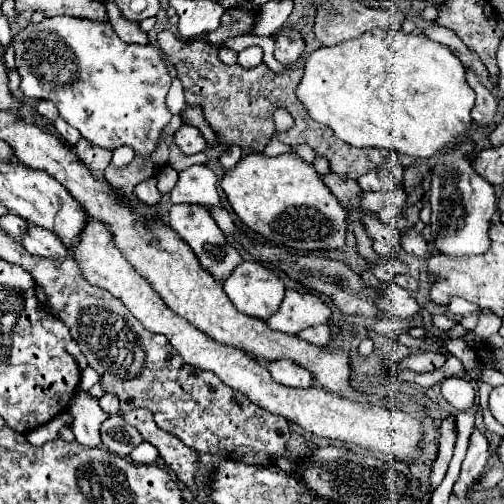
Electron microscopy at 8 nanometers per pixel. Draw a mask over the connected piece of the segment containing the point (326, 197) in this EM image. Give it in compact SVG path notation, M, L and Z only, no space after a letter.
M247 154L225 174L221 188L225 190L231 208L243 220L243 224L247 224L253 232L269 238L277 246L291 250L337 250L345 244L347 210L321 182L321 176L315 172L315 168L293 154L281 154L273 158L263 154Z

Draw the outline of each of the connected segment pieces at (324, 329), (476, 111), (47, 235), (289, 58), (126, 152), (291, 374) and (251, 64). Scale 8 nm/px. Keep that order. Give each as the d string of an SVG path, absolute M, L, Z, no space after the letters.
M319 324L319 326L311 326L311 328L305 328L297 334L301 340L307 340L311 344L317 344L317 346L327 346L329 338L331 338L331 330L327 324Z
M467 70L467 80L471 82L471 86L475 88L475 94L477 94L477 100L475 100L475 106L473 106L473 120L479 124L479 126L491 126L495 124L495 118L497 118L497 100L493 98L493 94L471 74L471 70Z
M31 224L27 236L23 238L23 248L41 258L65 258L69 254L59 238L55 238L55 234Z
M283 28L275 40L275 58L281 64L291 66L301 58L303 50L305 50L305 42L303 42L301 34L295 32L293 28Z
M121 146L121 148L115 148L113 150L113 158L111 158L111 164L117 166L117 168L125 168L129 166L129 162L133 160L135 152L129 148L129 146Z
M279 360L267 366L273 380L283 384L283 386L291 386L291 388L309 388L313 384L313 378L307 370L303 370L301 366L295 366L291 360Z
M249 46L239 52L239 64L243 68L255 68L261 64L261 60L263 60L263 50L259 46Z

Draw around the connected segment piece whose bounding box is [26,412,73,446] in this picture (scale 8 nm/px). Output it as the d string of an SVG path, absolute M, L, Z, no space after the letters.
M63 412L44 425L31 430L26 436L27 440L34 446L41 446L46 442L53 441L58 438L61 428L66 425L70 426L72 421L73 418L66 412Z

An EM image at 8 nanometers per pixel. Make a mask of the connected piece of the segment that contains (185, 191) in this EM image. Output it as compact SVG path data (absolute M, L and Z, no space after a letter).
M195 164L187 170L179 172L179 180L175 188L169 192L173 204L205 204L205 206L221 206L217 188L217 176L203 164Z

